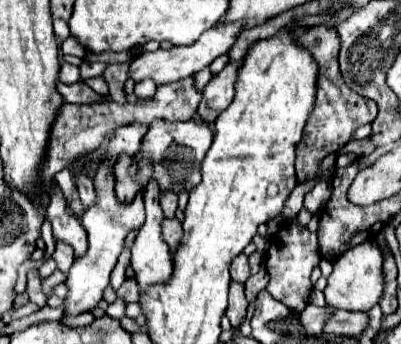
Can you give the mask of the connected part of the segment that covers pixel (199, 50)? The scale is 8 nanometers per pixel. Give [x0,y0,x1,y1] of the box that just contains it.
[129,22,243,86]

